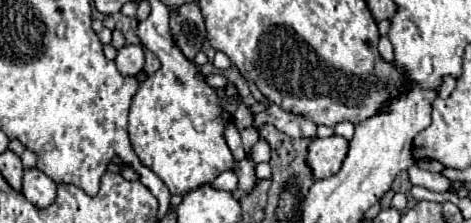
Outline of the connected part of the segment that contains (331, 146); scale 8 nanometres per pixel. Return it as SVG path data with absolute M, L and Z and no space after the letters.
M341 136L311 140L311 144L307 146L307 156L305 156L305 162L311 168L311 176L315 180L333 176L341 168L347 148L349 144Z

